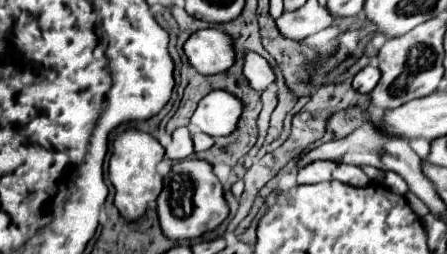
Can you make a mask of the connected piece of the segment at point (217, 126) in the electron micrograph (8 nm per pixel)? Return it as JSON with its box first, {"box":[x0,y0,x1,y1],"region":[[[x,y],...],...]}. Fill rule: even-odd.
{"box":[190,90,242,138],"region":[[[214,90],[200,100],[190,122],[212,138],[228,136],[232,134],[240,112],[242,102],[238,102],[238,98],[226,94],[224,90]]]}

